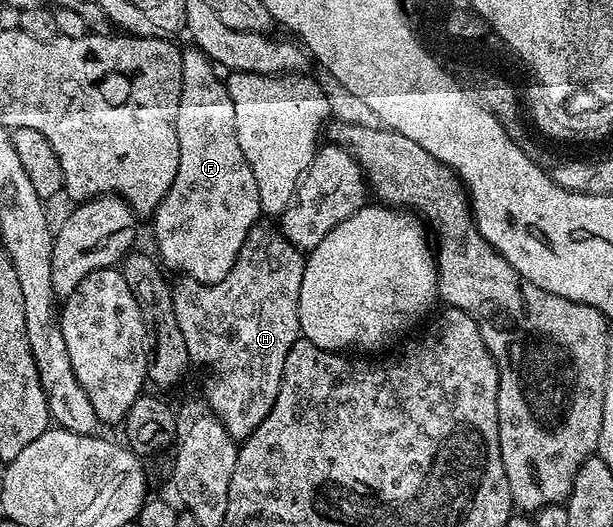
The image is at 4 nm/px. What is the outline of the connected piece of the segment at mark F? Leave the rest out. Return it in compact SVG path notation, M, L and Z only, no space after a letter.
M189 49L183 56L182 97L178 105L178 173L174 185L170 185L170 193L166 193L154 216L155 250L165 268L177 267L181 276L196 279L199 283L217 283L230 273L240 258L240 250L248 242L248 234L257 226L256 218L261 218L258 184L254 182L250 161L246 161L238 145L234 101L230 101L227 82L216 76L217 68L202 52Z

